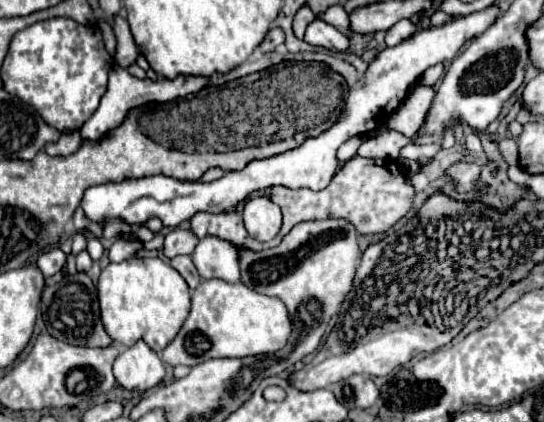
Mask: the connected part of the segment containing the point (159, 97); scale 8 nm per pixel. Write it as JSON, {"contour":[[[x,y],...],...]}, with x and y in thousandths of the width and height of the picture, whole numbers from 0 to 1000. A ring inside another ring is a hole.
{"contour":[[[208,154],[208,164],[200,168],[200,216],[186,230],[186,244],[178,254],[178,263],[153,291],[153,301],[145,306],[149,325],[160,334],[182,334],[193,315],[200,315],[204,306],[219,301],[241,258],[259,254],[259,249],[274,249],[274,244],[289,244],[289,249],[303,249],[311,239],[322,239],[329,230],[344,230],[351,220],[362,220],[369,211],[369,201],[377,201],[377,182],[325,182],[318,192],[311,187],[289,187],[285,197],[274,187],[252,187],[244,178],[233,173],[233,164],[222,164],[219,154]]]}

